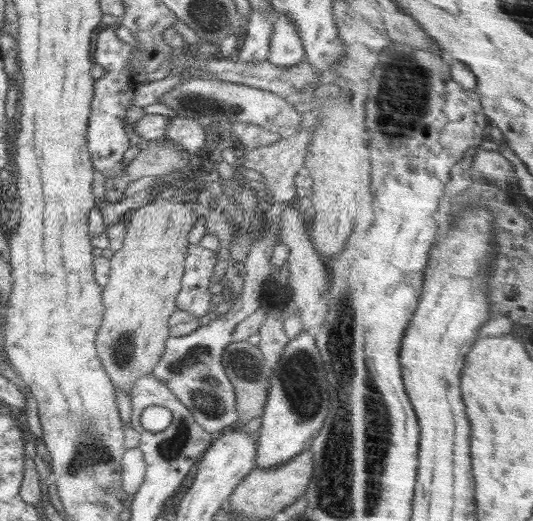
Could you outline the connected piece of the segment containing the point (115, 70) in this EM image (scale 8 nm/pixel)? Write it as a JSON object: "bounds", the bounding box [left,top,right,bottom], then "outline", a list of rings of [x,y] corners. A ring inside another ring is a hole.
{"bounds":[87,28,135,178],"outline":[[[107,28],[98,34],[96,40],[96,52],[94,60],[96,65],[104,68],[104,77],[94,81],[93,97],[91,100],[91,111],[87,130],[87,145],[93,168],[101,172],[106,178],[116,177],[125,173],[122,163],[123,156],[128,147],[134,143],[130,128],[124,121],[126,109],[132,104],[135,89],[130,89],[128,81],[134,76],[128,75],[128,58],[132,56],[132,46],[122,39],[113,28]]]}

